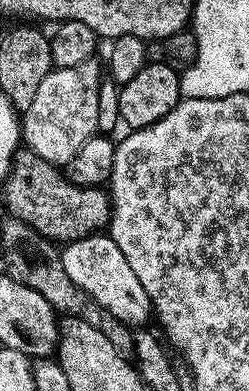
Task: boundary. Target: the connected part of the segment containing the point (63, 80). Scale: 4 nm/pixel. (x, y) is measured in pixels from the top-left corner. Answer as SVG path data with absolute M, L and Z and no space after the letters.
M96 58L83 61L83 65L54 67L43 77L31 105L20 116L21 134L26 148L48 163L67 165L83 149L88 139L98 134L99 89L103 67Z

